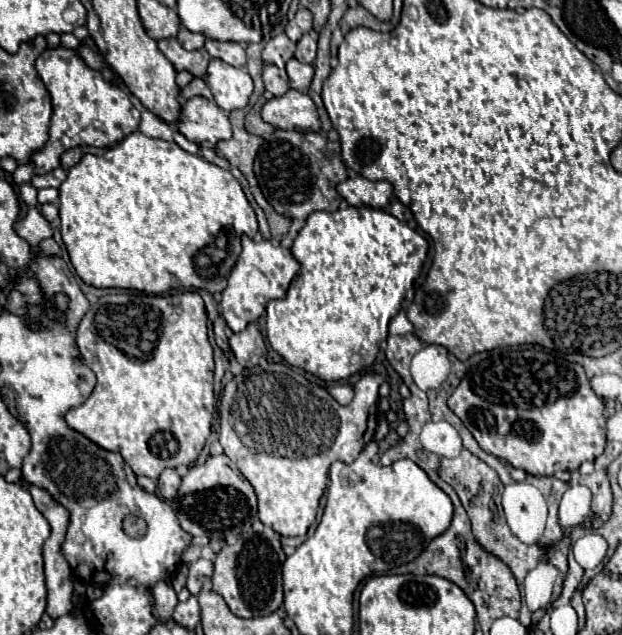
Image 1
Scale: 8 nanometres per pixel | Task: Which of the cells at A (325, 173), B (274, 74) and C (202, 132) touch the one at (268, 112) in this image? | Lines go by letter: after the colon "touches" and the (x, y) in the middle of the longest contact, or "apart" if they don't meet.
A: touches (298, 130)
B: touches (282, 95)
C: apart

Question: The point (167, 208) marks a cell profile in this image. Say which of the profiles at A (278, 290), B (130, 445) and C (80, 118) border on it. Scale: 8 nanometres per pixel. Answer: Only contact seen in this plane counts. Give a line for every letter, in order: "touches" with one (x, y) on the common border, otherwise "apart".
A: touches (236, 261)
B: touches (166, 292)
C: touches (122, 139)

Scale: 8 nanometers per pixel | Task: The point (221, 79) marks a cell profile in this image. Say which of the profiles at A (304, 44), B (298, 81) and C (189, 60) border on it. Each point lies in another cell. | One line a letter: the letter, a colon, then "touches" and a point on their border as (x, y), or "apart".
A: apart
B: apart
C: touches (207, 67)

